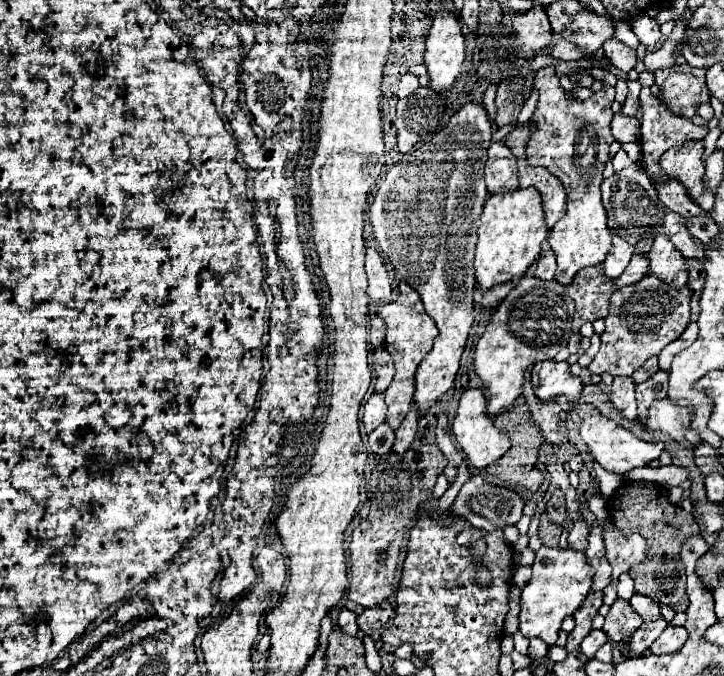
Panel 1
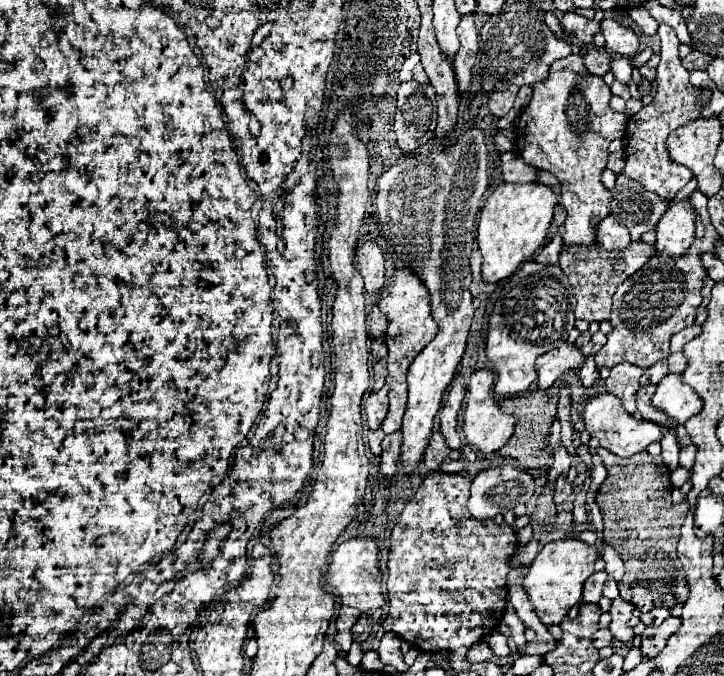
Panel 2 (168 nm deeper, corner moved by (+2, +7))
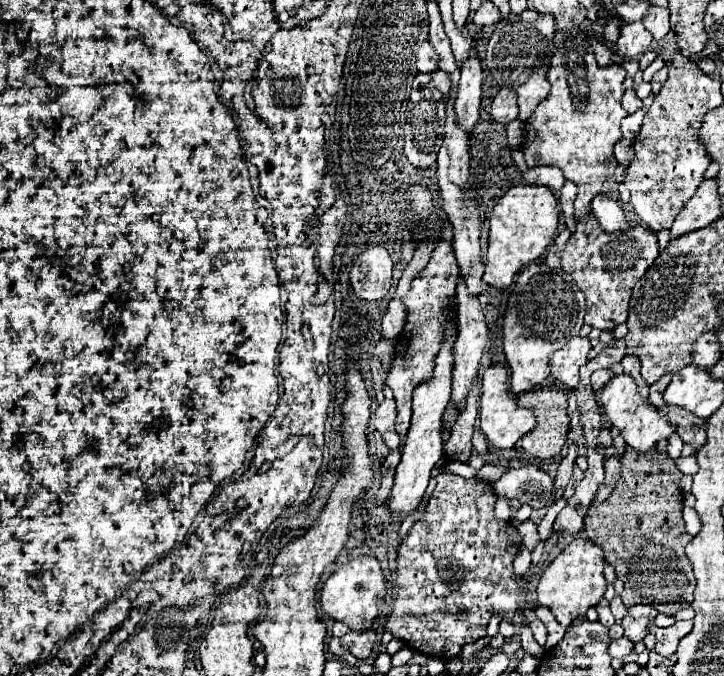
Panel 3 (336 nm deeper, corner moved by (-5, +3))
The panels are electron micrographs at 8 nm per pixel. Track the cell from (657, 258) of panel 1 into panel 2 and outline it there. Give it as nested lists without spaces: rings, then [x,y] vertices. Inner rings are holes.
[[[687,199],[673,203],[657,223],[655,249],[669,255],[683,255],[689,251],[695,239],[695,221],[695,207]]]

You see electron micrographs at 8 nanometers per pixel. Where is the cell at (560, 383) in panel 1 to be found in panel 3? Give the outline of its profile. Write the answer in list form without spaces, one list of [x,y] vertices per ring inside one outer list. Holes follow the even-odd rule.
[[[574,337],[562,349],[558,349],[550,359],[550,375],[566,389],[578,385],[578,369],[588,361],[588,351],[592,349],[588,339]]]

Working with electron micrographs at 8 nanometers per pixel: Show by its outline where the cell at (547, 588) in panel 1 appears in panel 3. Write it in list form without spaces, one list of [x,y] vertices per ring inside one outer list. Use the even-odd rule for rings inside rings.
[[[582,537],[574,539],[542,573],[536,589],[538,603],[548,607],[560,625],[568,627],[576,617],[586,615],[586,611],[602,599],[606,591],[606,579],[604,579],[602,567],[604,567],[602,549],[590,539],[582,539]]]

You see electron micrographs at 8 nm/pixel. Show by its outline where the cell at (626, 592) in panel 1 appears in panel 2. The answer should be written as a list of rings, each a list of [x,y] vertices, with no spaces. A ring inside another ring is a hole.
[[[603,541],[603,559],[605,561],[605,571],[608,576],[613,578],[616,582],[621,581],[625,574],[625,567],[623,560],[619,557],[618,553]]]

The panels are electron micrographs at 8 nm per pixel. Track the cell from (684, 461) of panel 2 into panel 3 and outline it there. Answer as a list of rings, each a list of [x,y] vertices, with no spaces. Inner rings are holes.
[[[690,455],[690,457],[678,457],[676,459],[676,467],[686,473],[686,475],[694,475],[698,471],[698,461],[696,461],[696,455]]]

